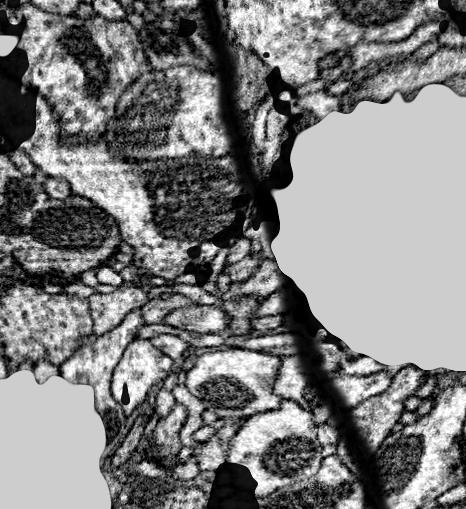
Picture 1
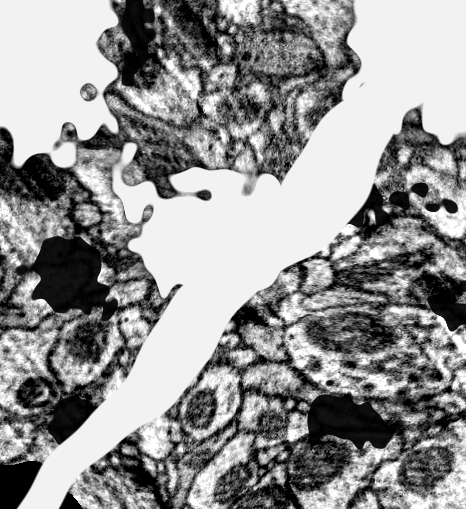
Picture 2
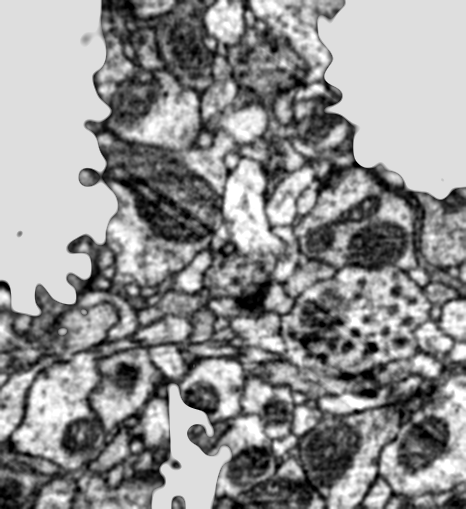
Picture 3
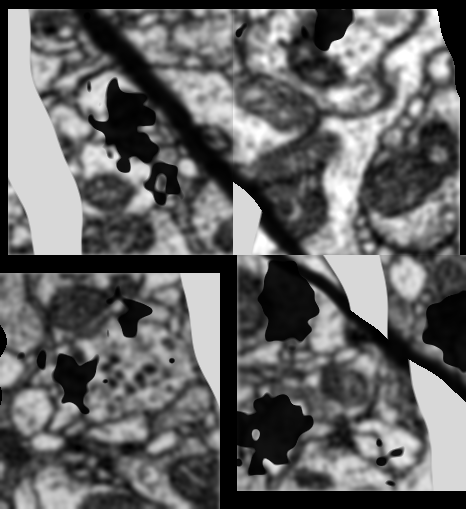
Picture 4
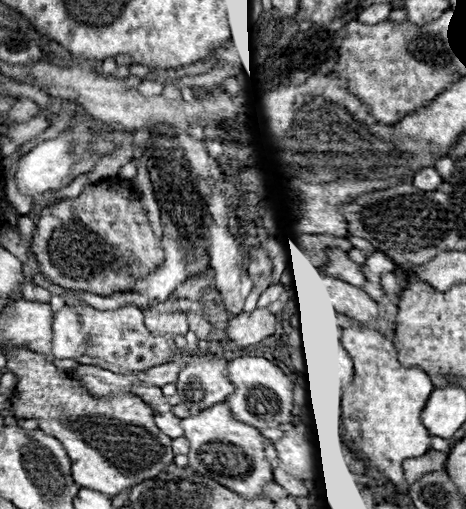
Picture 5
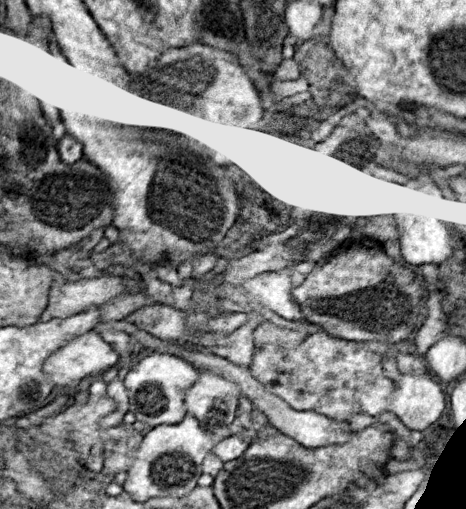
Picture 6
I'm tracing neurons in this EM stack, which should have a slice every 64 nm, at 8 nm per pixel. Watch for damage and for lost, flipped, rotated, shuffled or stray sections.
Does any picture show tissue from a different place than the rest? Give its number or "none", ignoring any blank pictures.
none

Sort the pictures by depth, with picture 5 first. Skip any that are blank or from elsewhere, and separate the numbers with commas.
5, 6, 1, 4, 3, 2

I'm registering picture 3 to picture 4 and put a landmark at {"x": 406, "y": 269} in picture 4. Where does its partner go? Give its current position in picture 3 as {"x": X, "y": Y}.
{"x": 220, "y": 10}

